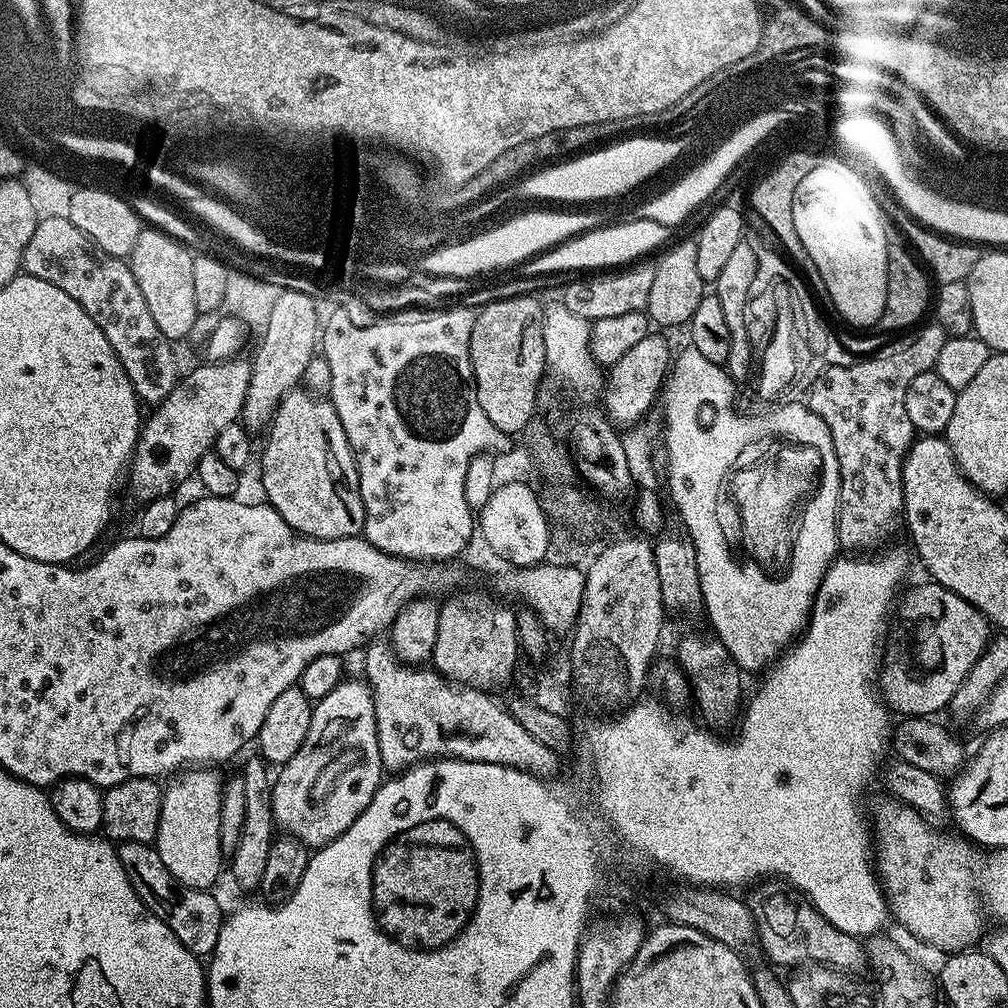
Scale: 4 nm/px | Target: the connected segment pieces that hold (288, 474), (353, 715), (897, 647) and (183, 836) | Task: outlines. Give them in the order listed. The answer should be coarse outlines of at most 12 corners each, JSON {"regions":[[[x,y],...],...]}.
{"regions":[[[285,392],[263,499],[316,540],[360,536],[358,470],[331,399]],[[341,679],[272,780],[275,827],[312,850],[385,775],[372,689]],[[940,584],[903,593],[878,677],[904,718],[943,713],[990,621]],[[173,775],[154,847],[177,885],[220,872],[225,777]]]}

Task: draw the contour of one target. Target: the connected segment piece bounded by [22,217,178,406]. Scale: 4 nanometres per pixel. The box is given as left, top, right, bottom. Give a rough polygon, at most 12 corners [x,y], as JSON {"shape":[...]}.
{"shape":[[68,217],[37,223],[23,271],[66,290],[145,405],[176,389],[173,341],[131,268]]}

